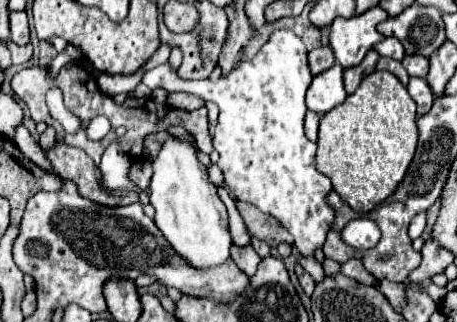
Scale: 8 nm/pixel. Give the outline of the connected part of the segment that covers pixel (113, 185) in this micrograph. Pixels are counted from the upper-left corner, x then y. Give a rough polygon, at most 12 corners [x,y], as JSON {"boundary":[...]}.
{"boundary":[[109,145],[99,163],[107,191],[133,191],[149,195],[131,181],[129,157]]}

